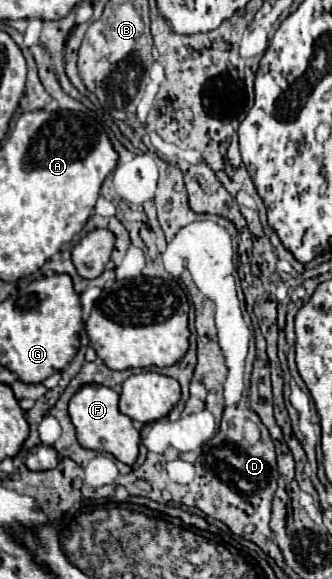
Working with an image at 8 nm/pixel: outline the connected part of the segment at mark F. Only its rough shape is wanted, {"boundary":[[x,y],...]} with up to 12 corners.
{"boundary":[[84,385],[68,405],[84,449],[132,465],[140,431],[118,393]]}

